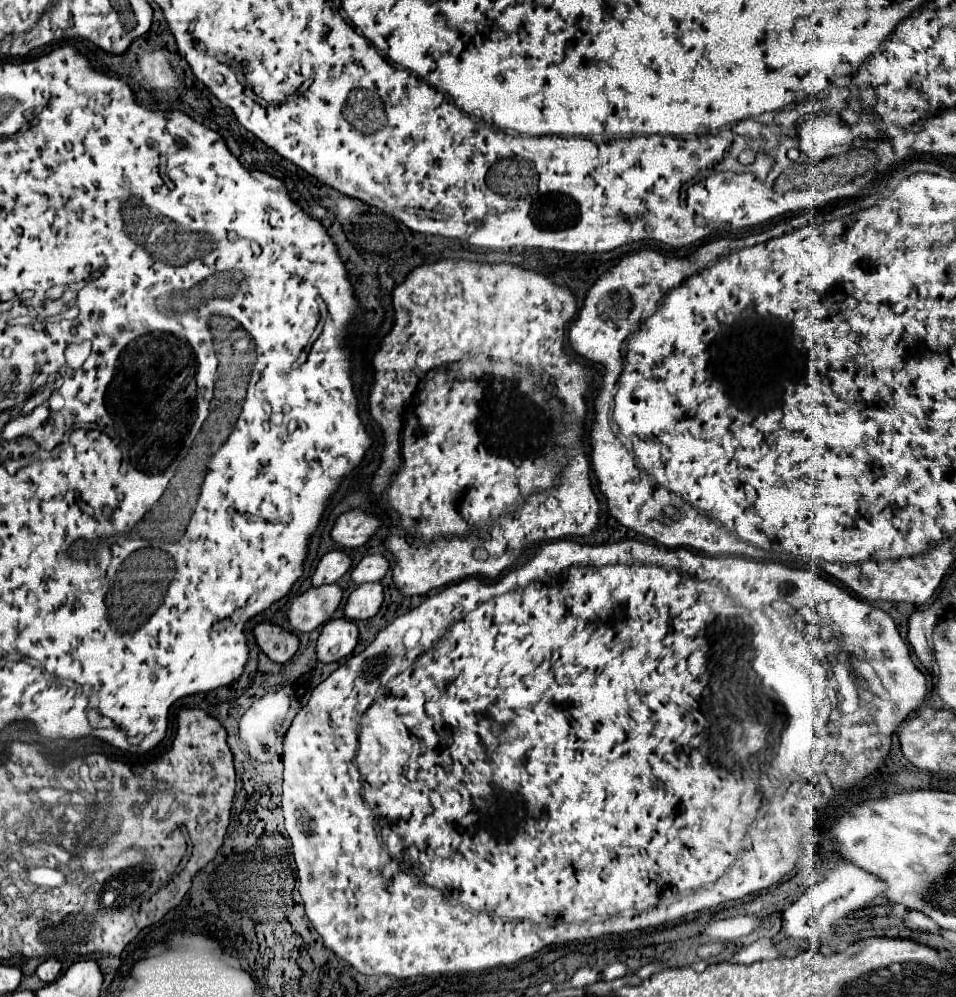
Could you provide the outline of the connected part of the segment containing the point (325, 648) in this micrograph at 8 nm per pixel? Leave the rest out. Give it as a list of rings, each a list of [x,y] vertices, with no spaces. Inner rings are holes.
[[[330,619],[316,643],[316,653],[322,663],[342,661],[358,643],[358,627],[350,619]]]

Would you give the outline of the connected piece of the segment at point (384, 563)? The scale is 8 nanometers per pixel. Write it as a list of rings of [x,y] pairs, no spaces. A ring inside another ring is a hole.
[[[366,555],[354,569],[352,569],[352,579],[354,583],[368,583],[368,581],[380,581],[390,563],[382,555]]]

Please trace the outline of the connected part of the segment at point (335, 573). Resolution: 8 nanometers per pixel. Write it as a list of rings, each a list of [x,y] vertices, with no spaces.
[[[330,551],[320,559],[316,573],[312,577],[312,585],[318,587],[324,583],[336,583],[346,571],[350,571],[350,567],[352,559],[344,551]]]

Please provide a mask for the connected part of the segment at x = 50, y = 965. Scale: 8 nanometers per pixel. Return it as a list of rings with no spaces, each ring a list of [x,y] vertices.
[[[50,957],[50,959],[46,959],[44,963],[38,965],[36,975],[38,975],[42,981],[54,981],[54,979],[60,975],[60,969],[62,969],[60,961],[54,959],[54,957]]]

